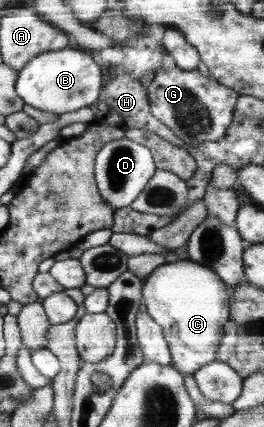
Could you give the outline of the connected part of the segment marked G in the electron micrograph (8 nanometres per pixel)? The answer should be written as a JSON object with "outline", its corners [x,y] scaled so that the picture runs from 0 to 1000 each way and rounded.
{"outline":[[[670,155],[655,159],[598,162],[580,187],[553,201],[572,265],[610,288],[629,290],[636,300],[682,326],[682,335],[712,344],[746,344],[769,330],[822,330],[856,314],[856,302],[879,290],[879,269],[909,225],[871,204],[837,199],[803,178],[777,180],[746,159],[708,166]]]}

